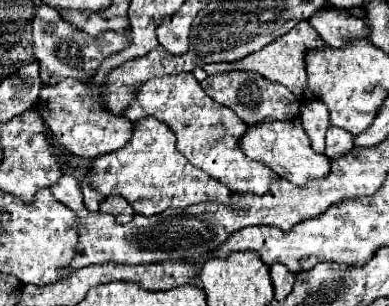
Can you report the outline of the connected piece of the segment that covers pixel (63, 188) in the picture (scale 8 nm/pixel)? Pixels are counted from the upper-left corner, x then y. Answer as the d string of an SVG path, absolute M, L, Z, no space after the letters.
M62 176L50 190L52 190L54 198L56 198L58 202L66 204L66 206L68 206L68 202L70 202L72 198L82 196L80 186L78 186L78 180L76 180L74 176Z

